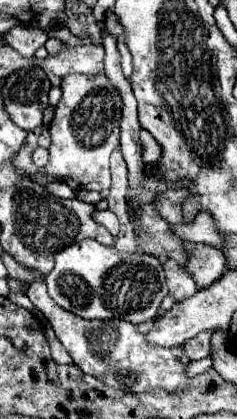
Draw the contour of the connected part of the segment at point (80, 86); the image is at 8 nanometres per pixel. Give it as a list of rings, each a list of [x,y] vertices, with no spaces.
[[[67,75],[61,81],[61,99],[55,107],[55,117],[49,127],[51,147],[49,163],[43,167],[43,175],[29,175],[23,169],[17,169],[21,177],[35,179],[41,185],[51,181],[67,183],[77,191],[107,191],[111,185],[109,175],[109,157],[119,145],[119,119],[121,119],[121,97],[109,79],[99,75]]]

